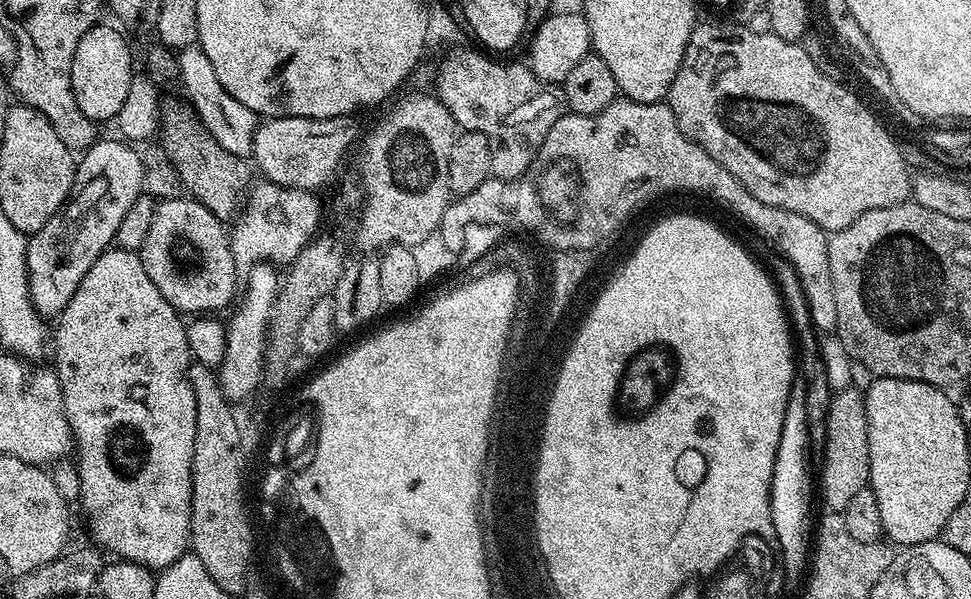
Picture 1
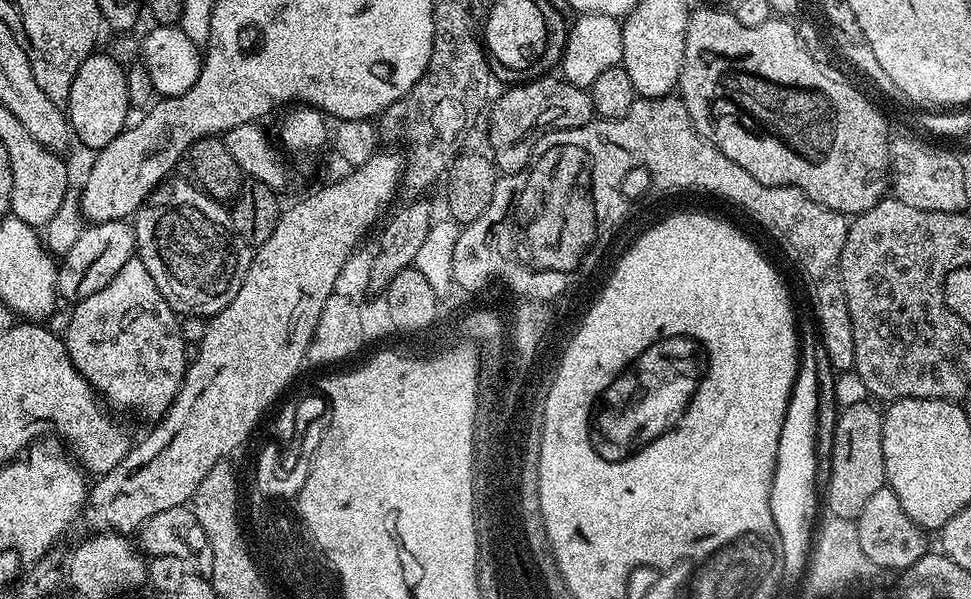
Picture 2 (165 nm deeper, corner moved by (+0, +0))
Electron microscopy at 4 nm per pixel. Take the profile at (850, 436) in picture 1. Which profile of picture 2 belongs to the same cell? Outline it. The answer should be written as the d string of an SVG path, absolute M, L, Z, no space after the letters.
M871 399L854 402L854 406L840 408L833 440L833 465L830 482L826 489L829 513L843 520L855 521L866 501L879 488L885 487L884 463L882 462L881 409Z

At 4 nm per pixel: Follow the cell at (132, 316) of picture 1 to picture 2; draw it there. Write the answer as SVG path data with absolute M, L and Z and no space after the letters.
M132 255L108 285L79 301L73 308L76 309L68 320L68 329L62 332L70 362L74 362L74 366L87 378L92 389L113 409L137 412L138 415L145 416L148 422L159 420L172 405L182 386L184 372L190 363L190 352L184 349L184 336L176 321L179 320L177 313L172 311L166 298L162 298L158 286L154 286L154 278L150 278L150 270L146 270L139 255Z

